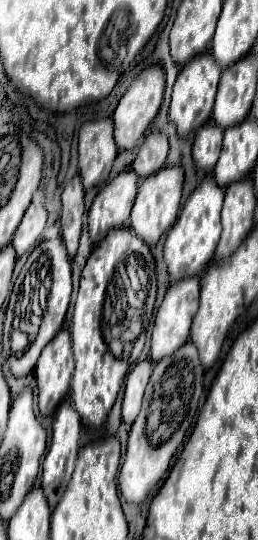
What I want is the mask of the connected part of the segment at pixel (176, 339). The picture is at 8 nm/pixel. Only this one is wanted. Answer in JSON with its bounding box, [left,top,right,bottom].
[151,277,199,361]

